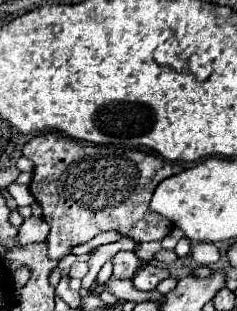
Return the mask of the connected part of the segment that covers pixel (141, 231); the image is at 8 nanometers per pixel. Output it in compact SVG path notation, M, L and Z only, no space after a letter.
M58 132L34 136L24 144L22 154L34 162L30 192L42 206L44 220L50 226L46 236L50 260L62 260L74 246L106 230L116 230L138 244L162 240L172 230L172 222L152 212L148 202L164 178L184 170L182 164L142 150L76 142Z

